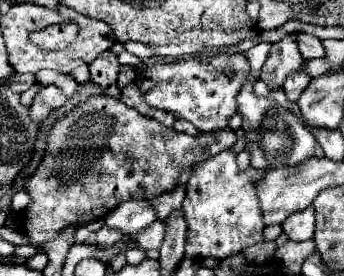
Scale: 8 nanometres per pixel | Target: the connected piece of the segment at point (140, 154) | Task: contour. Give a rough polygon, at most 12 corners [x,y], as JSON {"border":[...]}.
{"border":[[92,95],[48,131],[16,229],[34,245],[172,191],[230,149]]}

